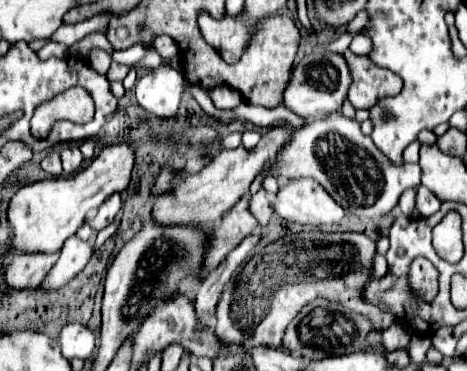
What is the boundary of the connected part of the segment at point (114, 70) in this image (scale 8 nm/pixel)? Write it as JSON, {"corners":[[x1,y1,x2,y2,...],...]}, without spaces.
{"corners":[[112,62,110,65,110,68,106,74,106,77,108,81,122,81,125,76,128,74,131,67,128,67,126,65]]}

